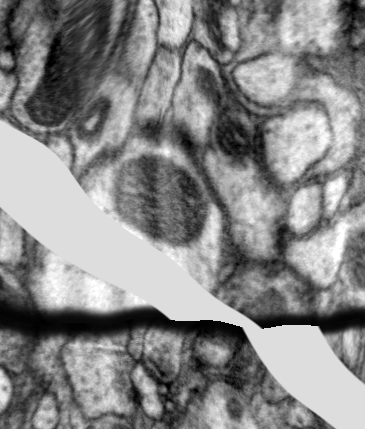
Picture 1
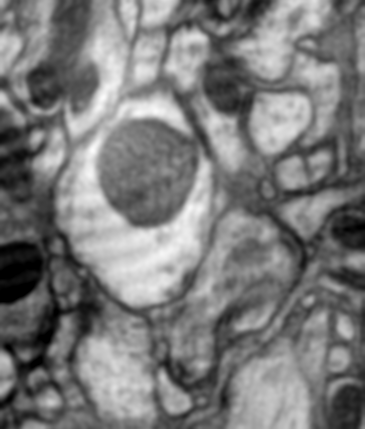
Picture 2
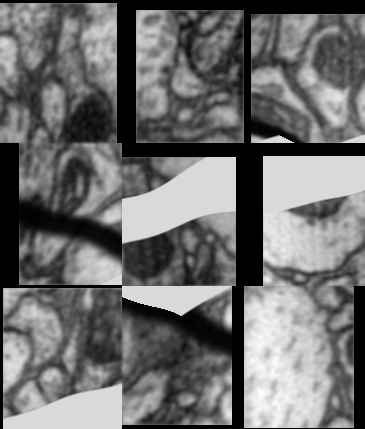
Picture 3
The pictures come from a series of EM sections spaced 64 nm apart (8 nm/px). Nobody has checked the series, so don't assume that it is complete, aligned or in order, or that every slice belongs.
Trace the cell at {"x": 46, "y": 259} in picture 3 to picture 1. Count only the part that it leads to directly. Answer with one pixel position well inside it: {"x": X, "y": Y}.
{"x": 10, "y": 245}

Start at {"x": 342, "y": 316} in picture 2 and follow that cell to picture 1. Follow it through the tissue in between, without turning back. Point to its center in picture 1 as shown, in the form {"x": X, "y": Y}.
{"x": 351, "y": 347}

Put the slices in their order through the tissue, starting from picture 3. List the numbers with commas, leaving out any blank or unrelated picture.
3, 2, 1

